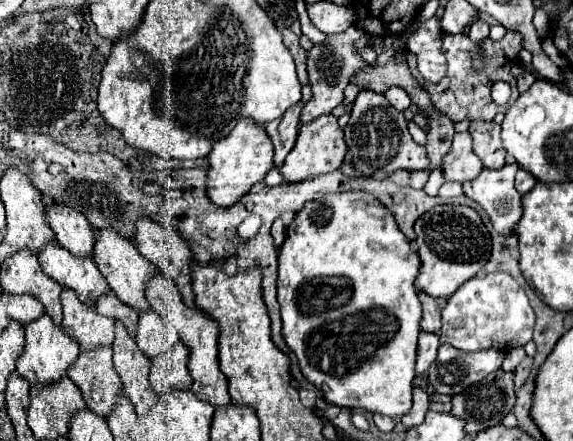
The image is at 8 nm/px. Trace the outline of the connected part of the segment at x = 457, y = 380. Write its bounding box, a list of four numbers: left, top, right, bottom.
[429,343,505,395]

